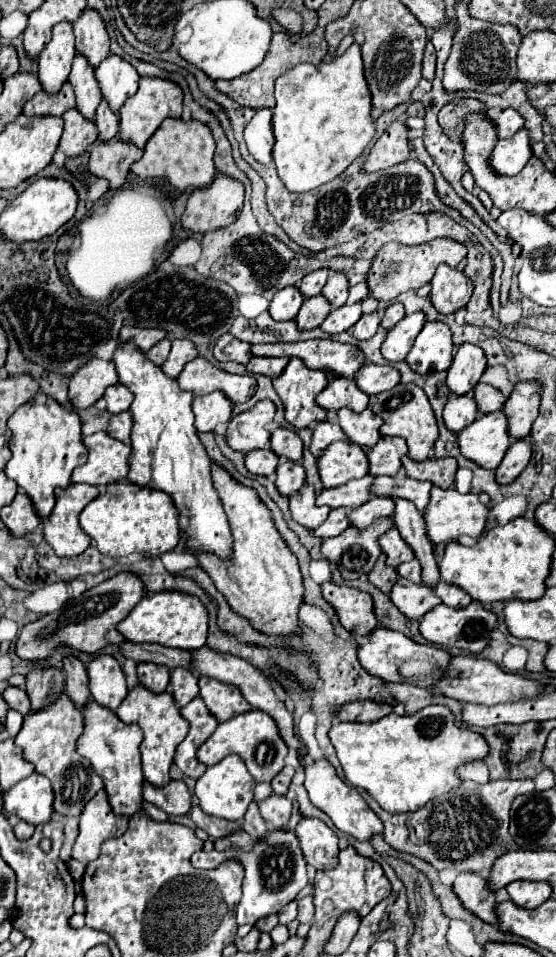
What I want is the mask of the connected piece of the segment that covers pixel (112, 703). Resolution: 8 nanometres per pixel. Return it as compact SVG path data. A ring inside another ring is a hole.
M97 656L89 664L87 672L89 672L89 688L93 694L93 700L115 712L117 706L127 696L125 674L119 662L113 656Z

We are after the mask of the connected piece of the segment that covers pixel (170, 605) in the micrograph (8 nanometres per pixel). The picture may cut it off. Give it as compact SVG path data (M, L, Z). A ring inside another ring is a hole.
M181 592L145 594L145 598L131 610L131 614L117 624L119 634L135 644L161 644L181 650L199 650L207 640L207 610L199 598Z

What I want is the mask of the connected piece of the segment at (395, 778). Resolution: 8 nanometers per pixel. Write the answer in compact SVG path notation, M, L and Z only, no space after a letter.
M427 706L413 716L387 714L381 720L359 724L359 722L341 722L333 724L329 730L331 744L335 746L337 758L345 770L345 778L351 786L367 790L387 812L415 812L423 808L429 800L451 792L459 786L455 770L473 760L487 756L487 742L481 734L471 732L467 726L455 726L453 714L445 706Z

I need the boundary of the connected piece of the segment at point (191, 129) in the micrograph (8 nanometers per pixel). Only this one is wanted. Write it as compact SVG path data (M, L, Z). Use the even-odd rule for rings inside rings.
M167 118L147 142L143 158L131 166L131 172L141 180L167 180L177 190L177 194L183 194L187 188L201 190L211 184L211 180L215 178L213 154L215 140L205 124L197 120L183 122Z

